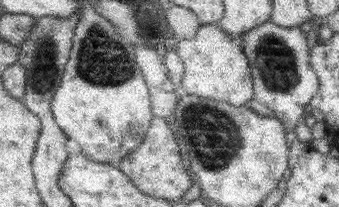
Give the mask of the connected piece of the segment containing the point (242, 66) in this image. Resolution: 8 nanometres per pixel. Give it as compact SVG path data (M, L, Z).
M217 23L201 24L193 39L179 42L177 54L184 65L183 87L189 95L225 101L235 107L254 99L252 73L243 48Z

